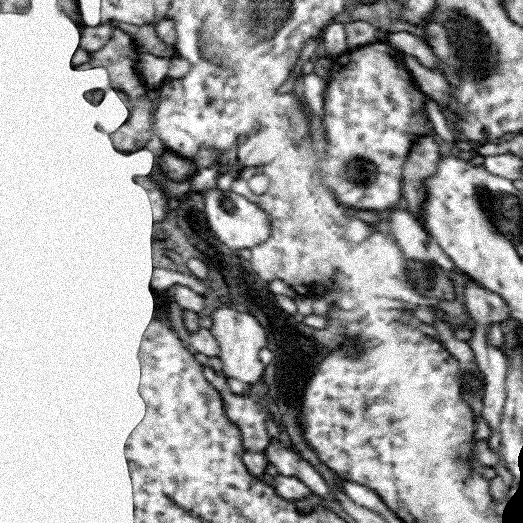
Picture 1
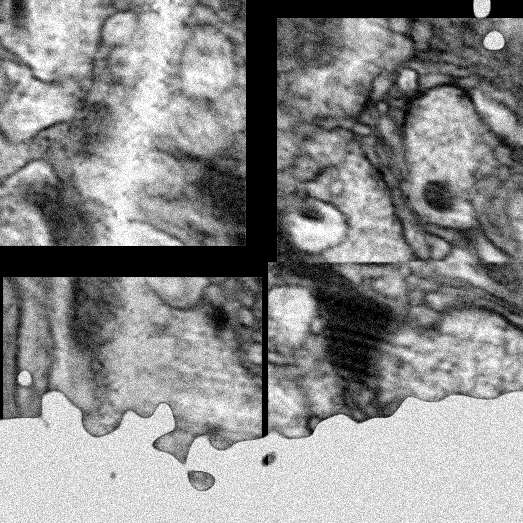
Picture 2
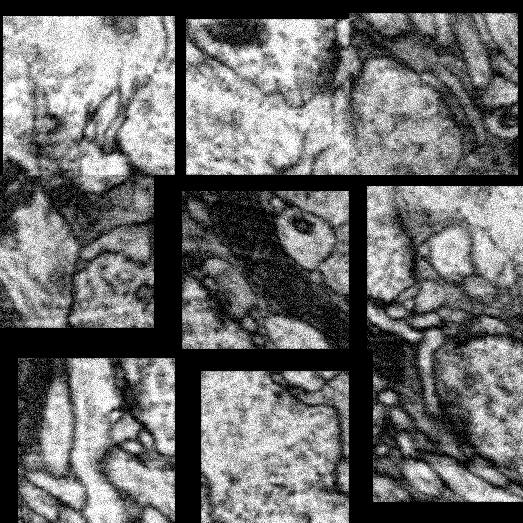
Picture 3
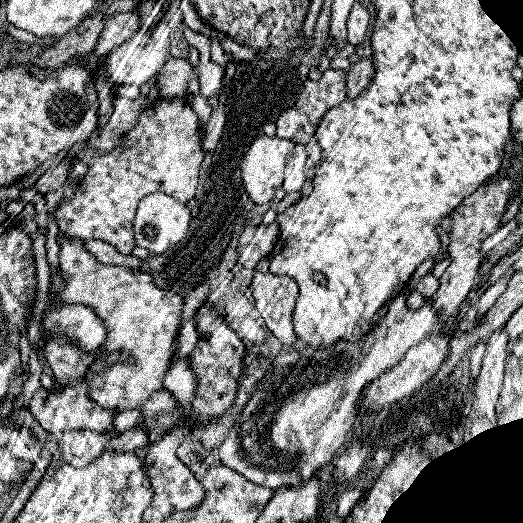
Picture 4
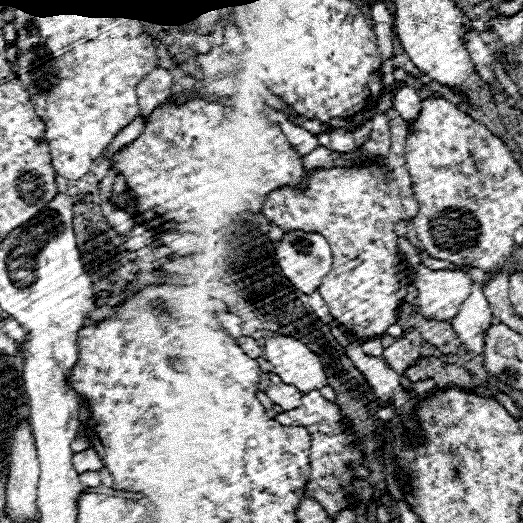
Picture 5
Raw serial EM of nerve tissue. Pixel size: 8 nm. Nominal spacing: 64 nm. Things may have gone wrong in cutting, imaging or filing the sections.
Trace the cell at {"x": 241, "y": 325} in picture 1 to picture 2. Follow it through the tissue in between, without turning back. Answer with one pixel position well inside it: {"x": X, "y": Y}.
{"x": 294, "y": 310}

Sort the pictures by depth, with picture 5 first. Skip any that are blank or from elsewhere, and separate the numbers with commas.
5, 3, 4, 2, 1

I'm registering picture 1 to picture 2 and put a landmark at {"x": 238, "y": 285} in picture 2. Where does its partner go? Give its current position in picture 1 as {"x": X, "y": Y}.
{"x": 184, "y": 270}

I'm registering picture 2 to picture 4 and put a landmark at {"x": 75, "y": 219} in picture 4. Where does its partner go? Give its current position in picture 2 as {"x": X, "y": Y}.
{"x": 351, "y": 156}

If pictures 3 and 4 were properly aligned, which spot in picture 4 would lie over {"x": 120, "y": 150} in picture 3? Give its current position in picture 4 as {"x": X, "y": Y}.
{"x": 165, "y": 394}

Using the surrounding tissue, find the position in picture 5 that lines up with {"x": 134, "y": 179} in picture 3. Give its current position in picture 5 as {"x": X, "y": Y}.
{"x": 168, "y": 251}

